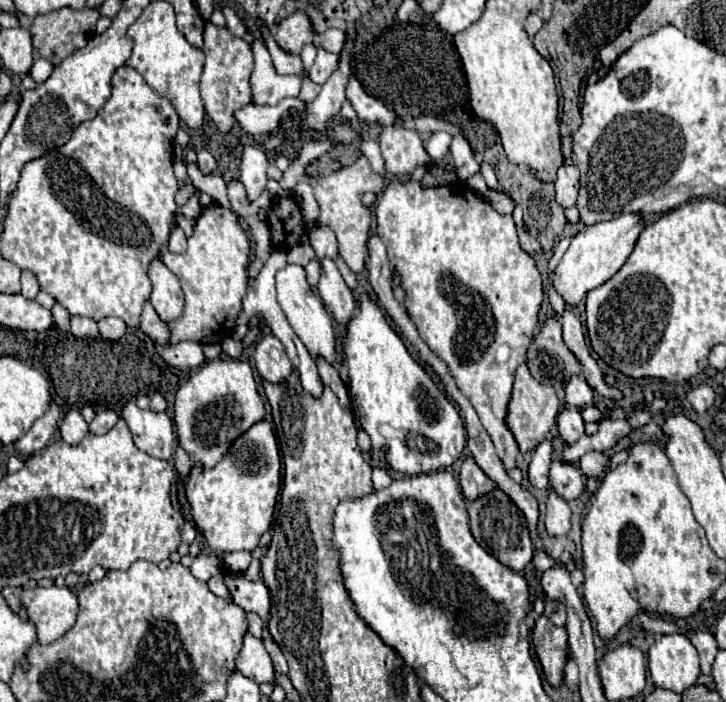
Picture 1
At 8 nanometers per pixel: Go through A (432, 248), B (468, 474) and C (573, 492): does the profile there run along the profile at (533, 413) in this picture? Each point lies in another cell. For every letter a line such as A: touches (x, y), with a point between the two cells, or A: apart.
A: touches (506, 407)
B: apart
C: apart

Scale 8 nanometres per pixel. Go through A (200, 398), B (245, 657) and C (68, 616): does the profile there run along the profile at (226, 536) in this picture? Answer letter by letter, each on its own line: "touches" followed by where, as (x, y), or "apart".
A: touches (229, 448)
B: apart
C: apart

